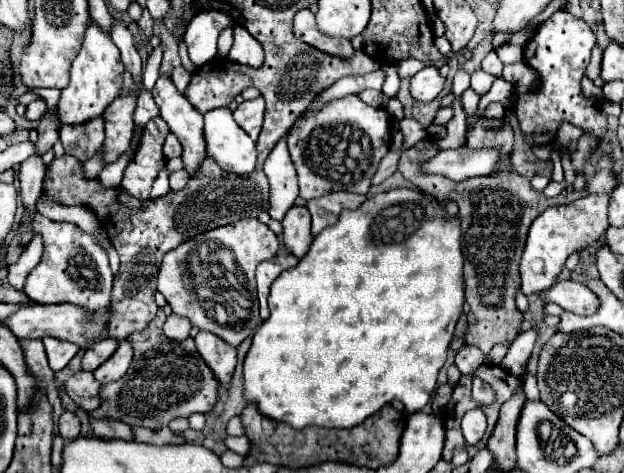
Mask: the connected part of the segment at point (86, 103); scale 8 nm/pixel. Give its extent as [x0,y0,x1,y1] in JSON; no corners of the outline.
[59,23,123,125]

